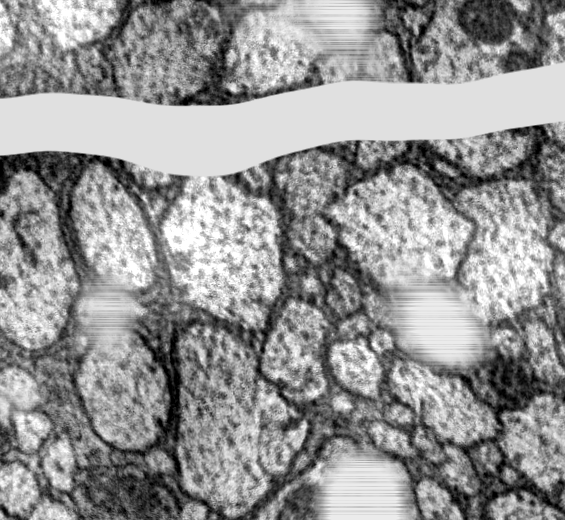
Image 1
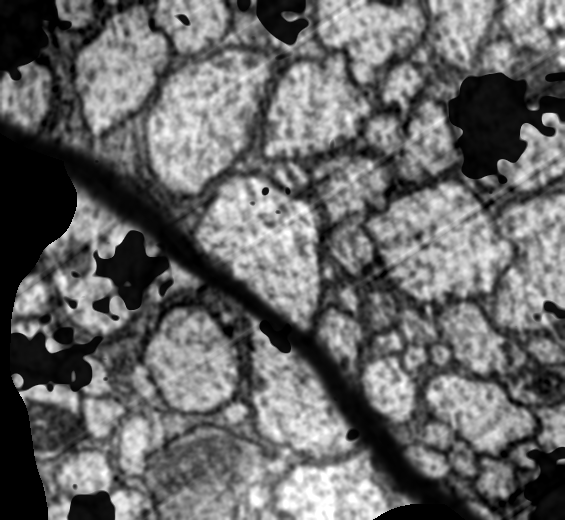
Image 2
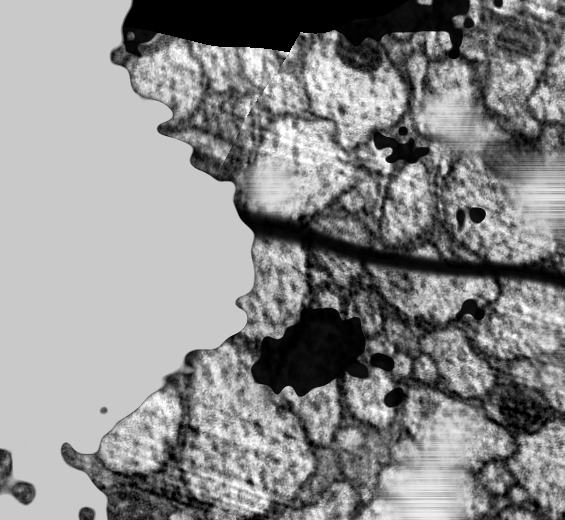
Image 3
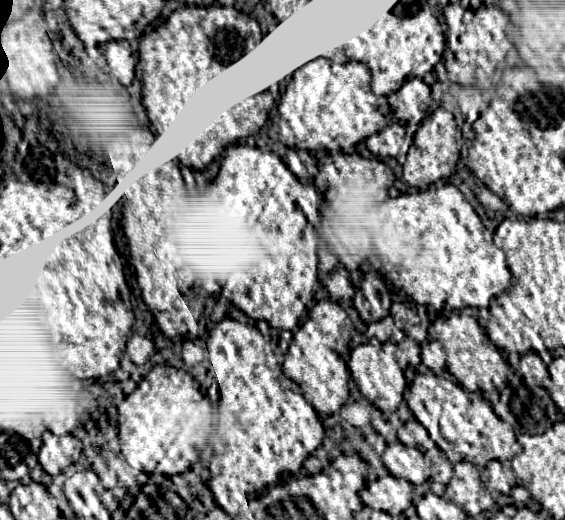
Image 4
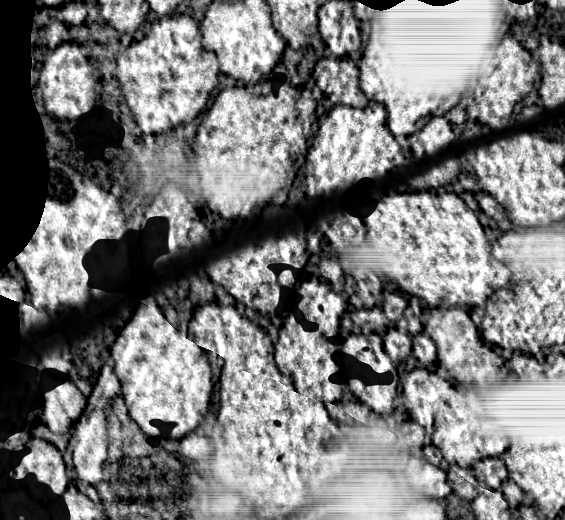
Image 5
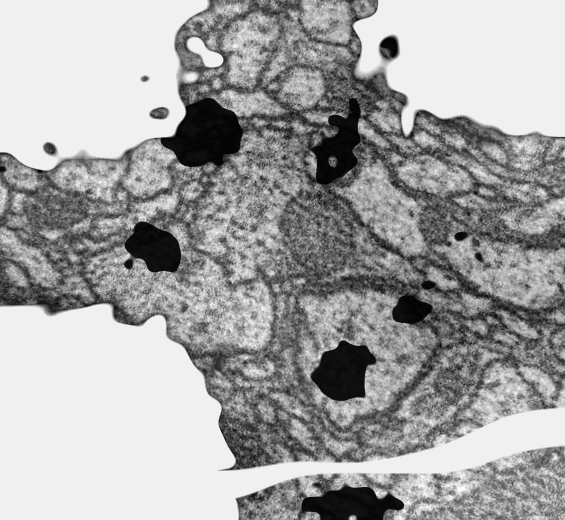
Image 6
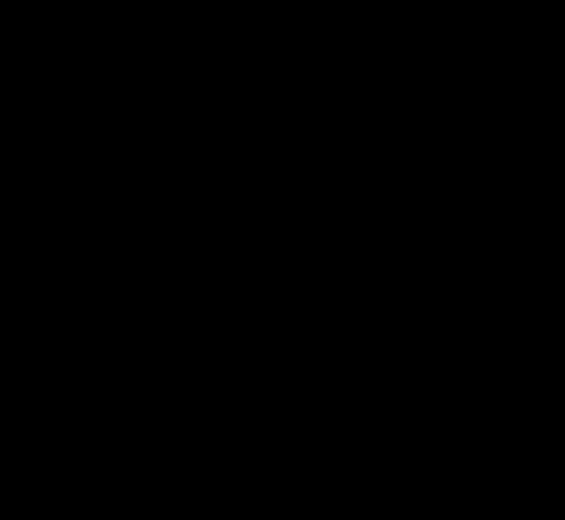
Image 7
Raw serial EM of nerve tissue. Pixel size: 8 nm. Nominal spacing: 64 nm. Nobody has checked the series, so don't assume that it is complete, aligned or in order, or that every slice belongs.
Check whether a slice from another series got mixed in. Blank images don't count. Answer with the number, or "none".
6

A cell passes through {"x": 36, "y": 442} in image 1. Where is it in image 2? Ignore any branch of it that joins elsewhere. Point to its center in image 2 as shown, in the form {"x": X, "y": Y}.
{"x": 102, "y": 413}

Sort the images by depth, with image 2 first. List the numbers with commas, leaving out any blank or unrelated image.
2, 5, 1, 4, 3

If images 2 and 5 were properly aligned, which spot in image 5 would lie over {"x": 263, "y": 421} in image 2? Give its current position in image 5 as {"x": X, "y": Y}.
{"x": 219, "y": 463}

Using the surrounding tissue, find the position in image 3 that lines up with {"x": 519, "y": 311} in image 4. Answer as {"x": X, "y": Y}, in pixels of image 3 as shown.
{"x": 506, "y": 321}

